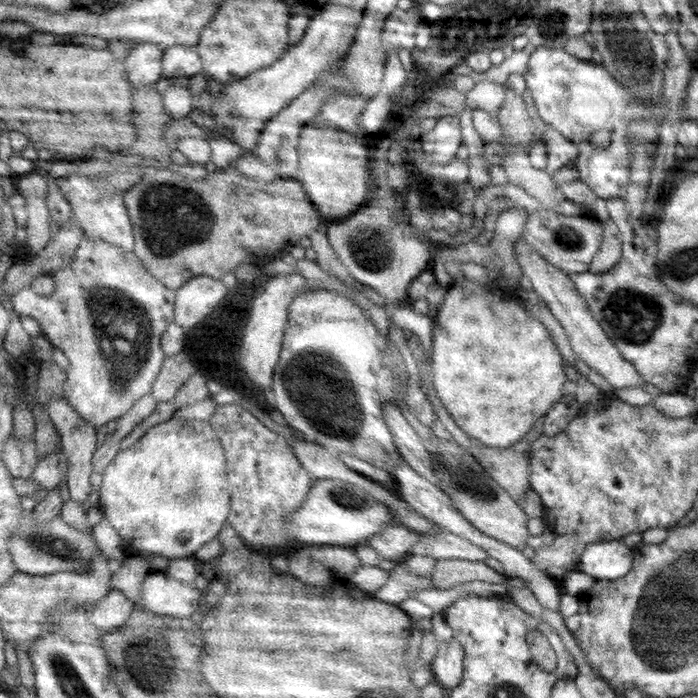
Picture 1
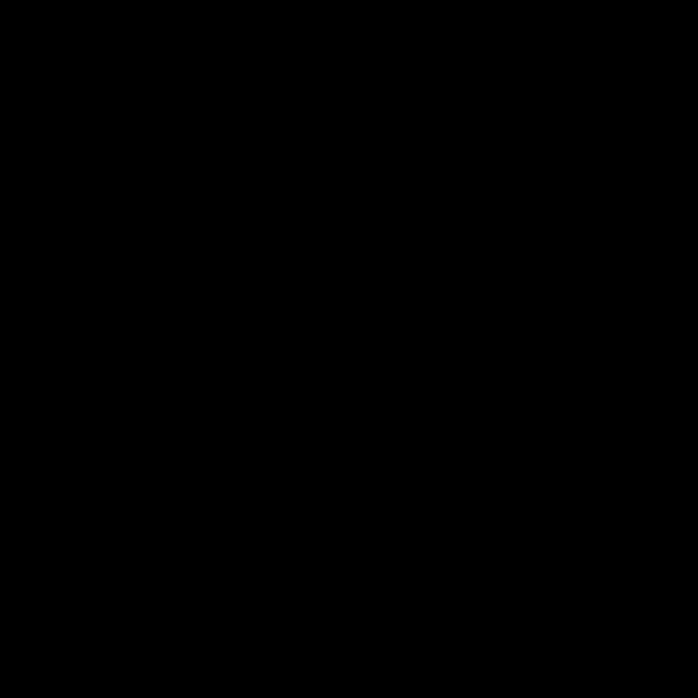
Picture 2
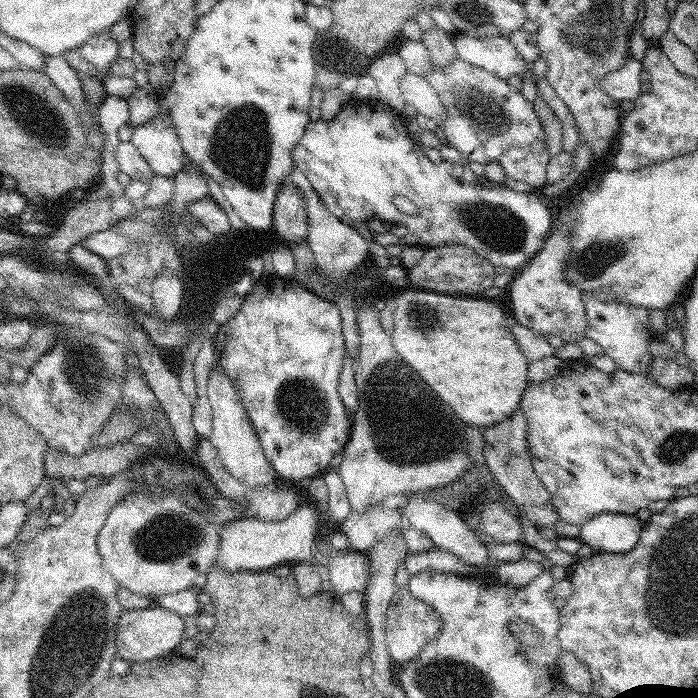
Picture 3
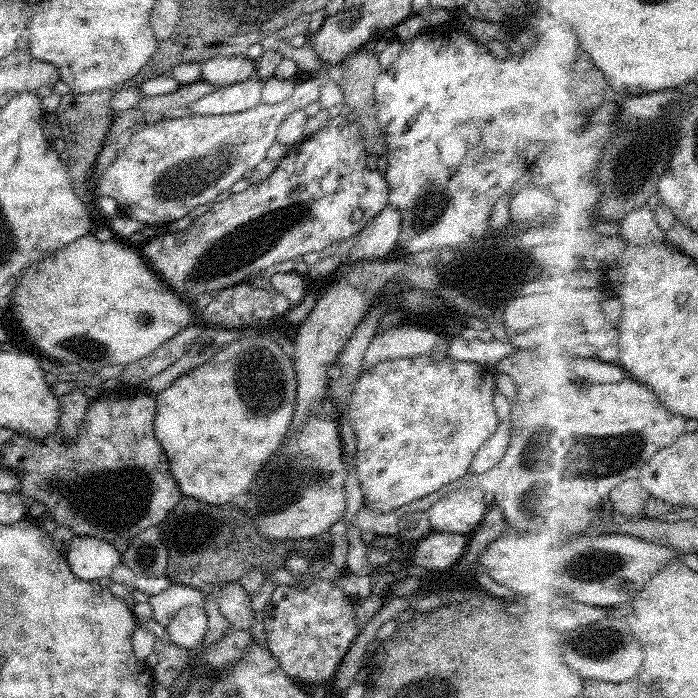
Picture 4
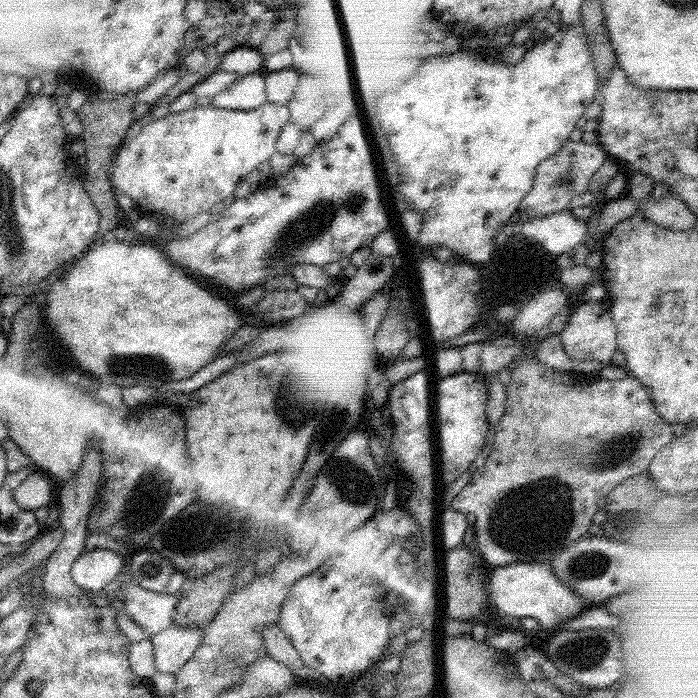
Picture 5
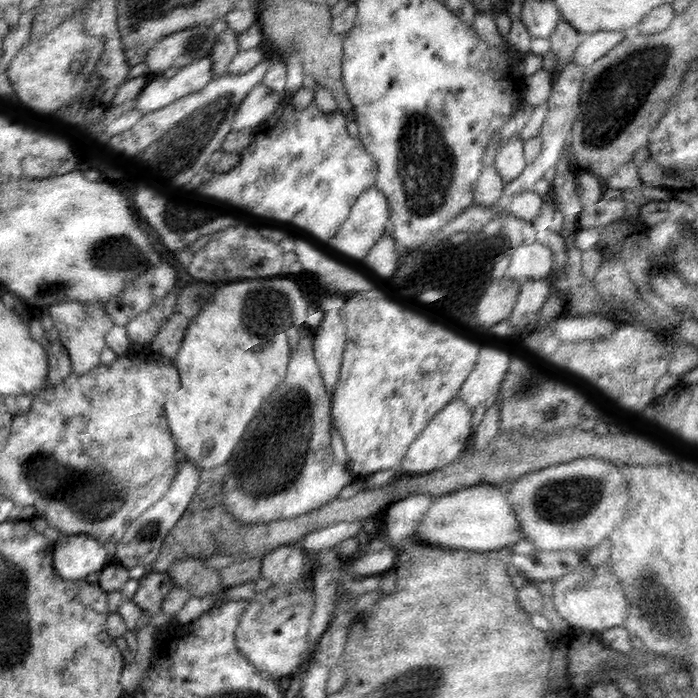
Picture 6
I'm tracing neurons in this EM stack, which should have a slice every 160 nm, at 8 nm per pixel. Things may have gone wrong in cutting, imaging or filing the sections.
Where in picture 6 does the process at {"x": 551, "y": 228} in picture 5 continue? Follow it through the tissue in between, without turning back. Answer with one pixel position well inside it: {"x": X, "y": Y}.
{"x": 507, "y": 158}

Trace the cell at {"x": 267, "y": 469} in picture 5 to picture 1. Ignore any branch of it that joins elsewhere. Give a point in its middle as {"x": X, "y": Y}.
{"x": 498, "y": 373}

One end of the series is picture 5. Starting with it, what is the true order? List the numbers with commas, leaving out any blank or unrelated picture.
5, 4, 6, 3, 1

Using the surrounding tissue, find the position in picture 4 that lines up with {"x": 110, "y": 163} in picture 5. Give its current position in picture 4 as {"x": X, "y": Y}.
{"x": 92, "y": 164}

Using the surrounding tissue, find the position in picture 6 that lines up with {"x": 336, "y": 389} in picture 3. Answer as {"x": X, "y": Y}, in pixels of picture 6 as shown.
{"x": 339, "y": 390}

